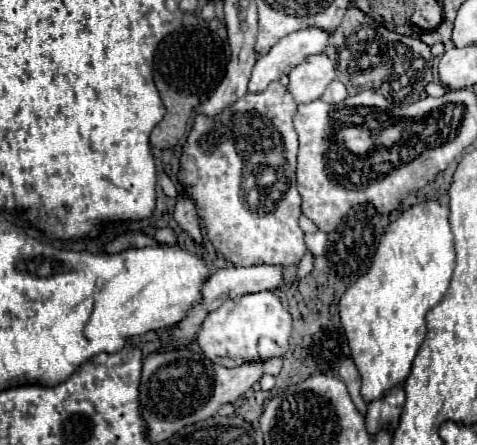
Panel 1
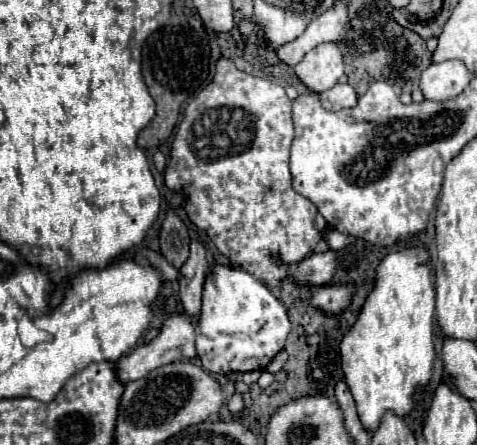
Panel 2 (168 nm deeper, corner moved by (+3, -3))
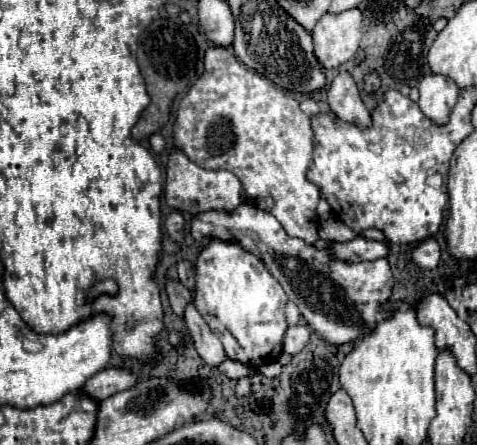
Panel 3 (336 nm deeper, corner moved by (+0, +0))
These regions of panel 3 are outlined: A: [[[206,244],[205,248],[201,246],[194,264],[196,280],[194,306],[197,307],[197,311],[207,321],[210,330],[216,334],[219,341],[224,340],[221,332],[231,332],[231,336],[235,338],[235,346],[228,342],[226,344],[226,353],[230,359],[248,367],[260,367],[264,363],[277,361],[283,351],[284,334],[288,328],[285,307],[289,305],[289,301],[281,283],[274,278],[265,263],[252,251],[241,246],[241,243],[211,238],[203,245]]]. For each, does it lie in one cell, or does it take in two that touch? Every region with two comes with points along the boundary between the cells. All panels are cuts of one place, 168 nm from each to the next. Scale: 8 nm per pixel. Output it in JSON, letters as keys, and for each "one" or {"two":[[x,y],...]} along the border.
{"A":"one"}

